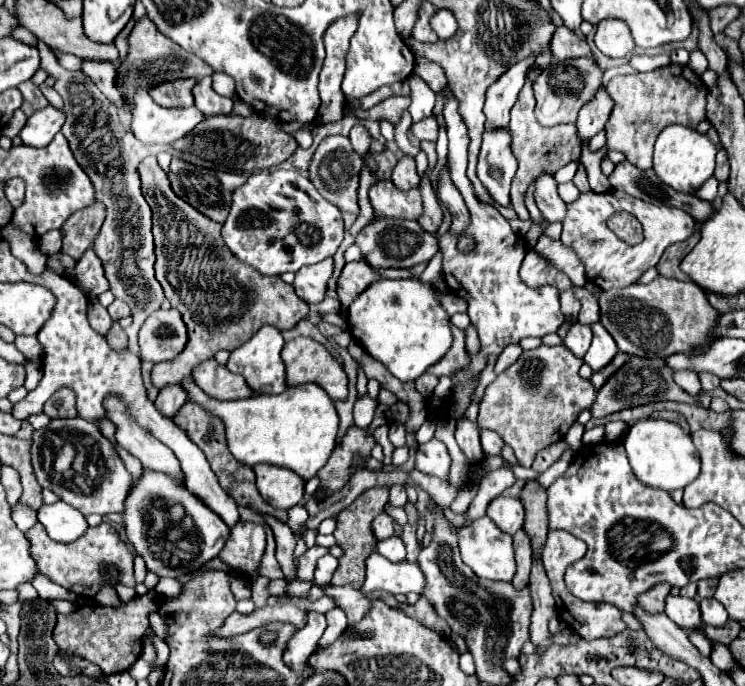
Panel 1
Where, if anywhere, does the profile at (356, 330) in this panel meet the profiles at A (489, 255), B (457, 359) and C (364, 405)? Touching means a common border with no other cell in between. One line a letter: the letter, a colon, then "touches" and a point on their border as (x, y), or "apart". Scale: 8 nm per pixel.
A: touches (446, 284)
B: touches (446, 353)
C: apart

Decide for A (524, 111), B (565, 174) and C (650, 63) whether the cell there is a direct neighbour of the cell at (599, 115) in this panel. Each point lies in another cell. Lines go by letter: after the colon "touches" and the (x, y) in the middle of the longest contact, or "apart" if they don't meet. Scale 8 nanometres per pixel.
A: touches (576, 134)
B: apart
C: apart

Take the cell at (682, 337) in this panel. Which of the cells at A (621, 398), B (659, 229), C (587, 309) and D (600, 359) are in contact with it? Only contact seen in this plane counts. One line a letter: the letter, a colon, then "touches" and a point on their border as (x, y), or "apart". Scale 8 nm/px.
A: touches (646, 357)
B: touches (619, 287)
C: touches (599, 310)
D: touches (610, 334)

